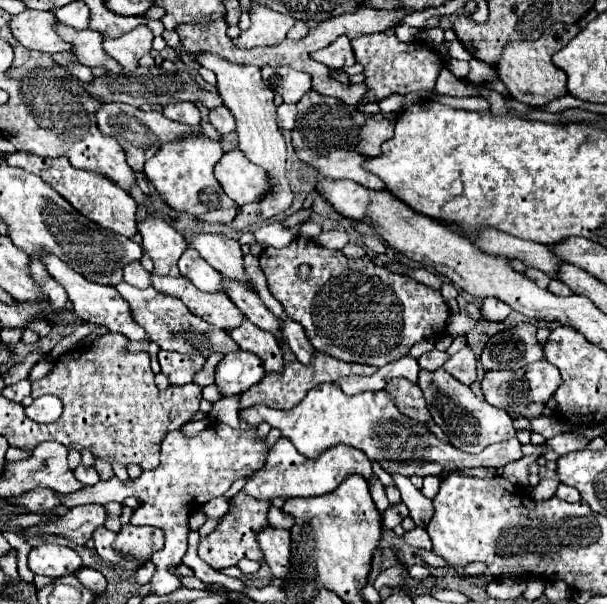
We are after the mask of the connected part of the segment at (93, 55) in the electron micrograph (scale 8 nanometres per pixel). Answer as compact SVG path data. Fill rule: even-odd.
M56 24L58 34L68 40L72 44L72 52L76 54L78 62L90 68L102 68L106 72L114 72L114 74L124 74L124 68L112 60L112 56L108 56L102 50L102 34L96 30L76 30L64 24Z

